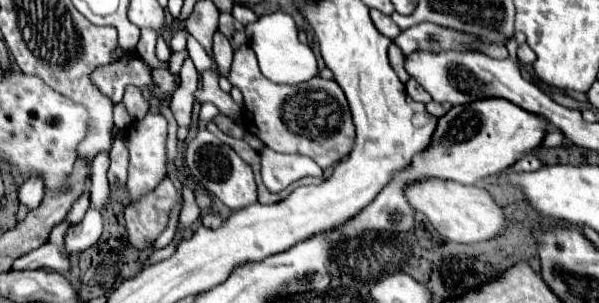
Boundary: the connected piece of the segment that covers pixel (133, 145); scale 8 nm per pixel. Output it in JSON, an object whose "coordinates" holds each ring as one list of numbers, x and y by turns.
{"coordinates":[[148,113,142,121,134,123,128,133,128,151,130,151,130,167,128,167,128,195,130,201,140,199,150,193,166,175,166,139,168,139,168,121,160,113]]}

